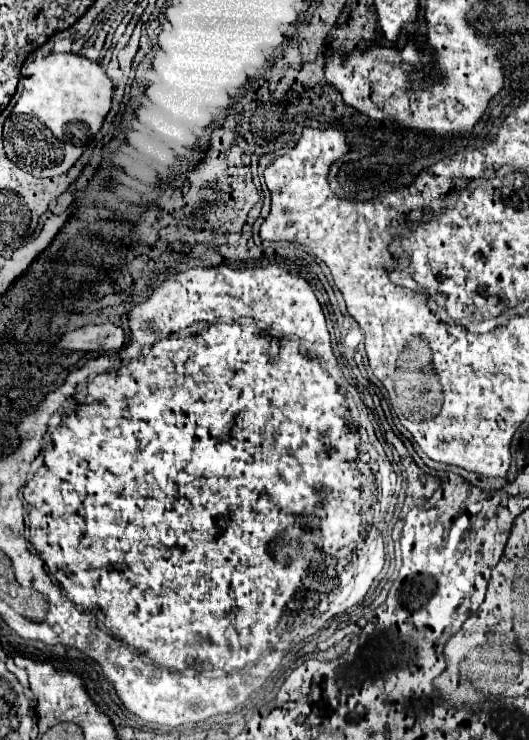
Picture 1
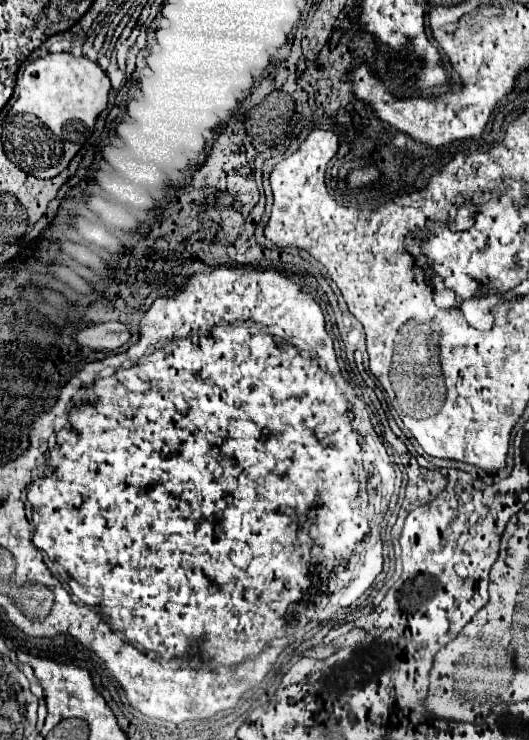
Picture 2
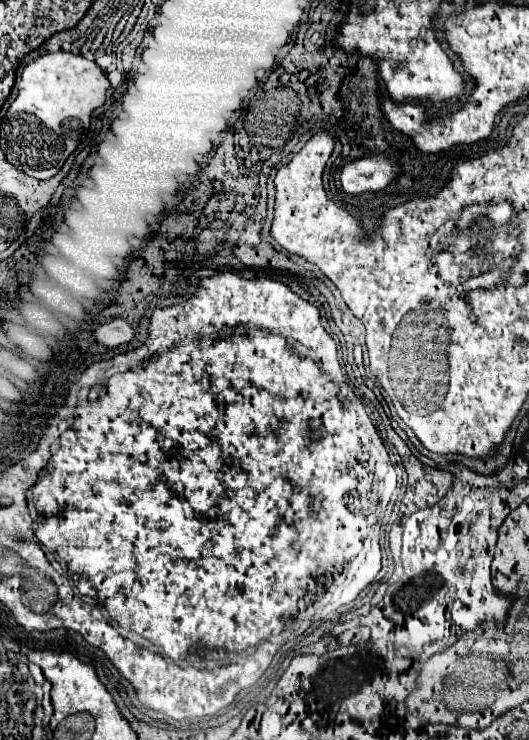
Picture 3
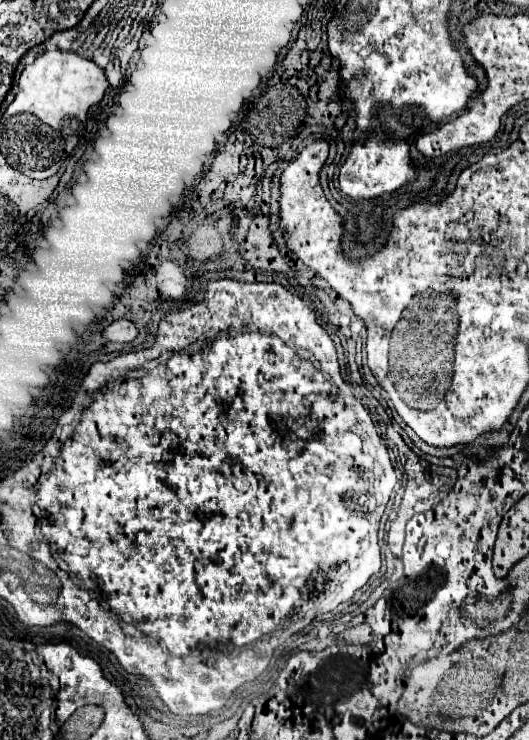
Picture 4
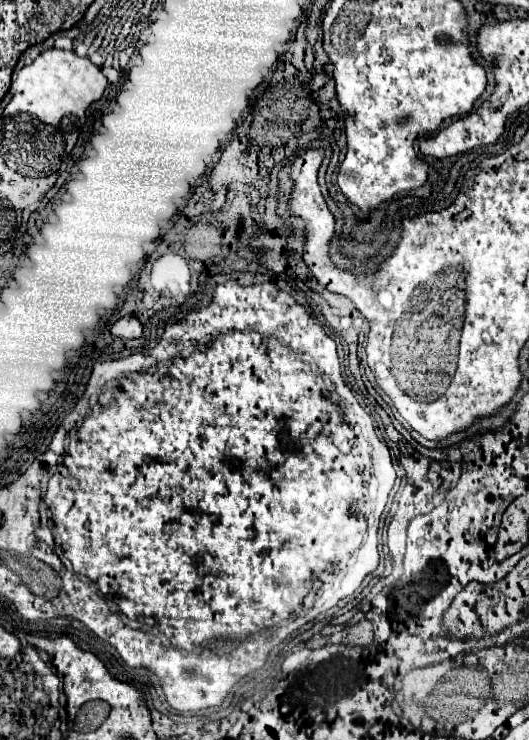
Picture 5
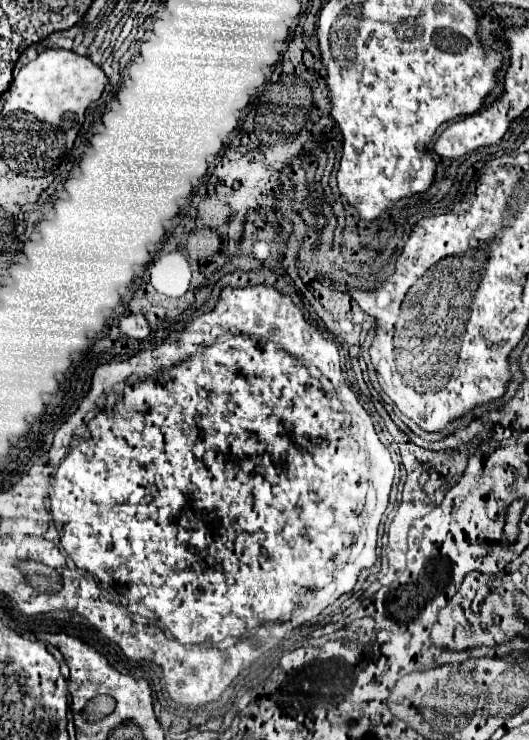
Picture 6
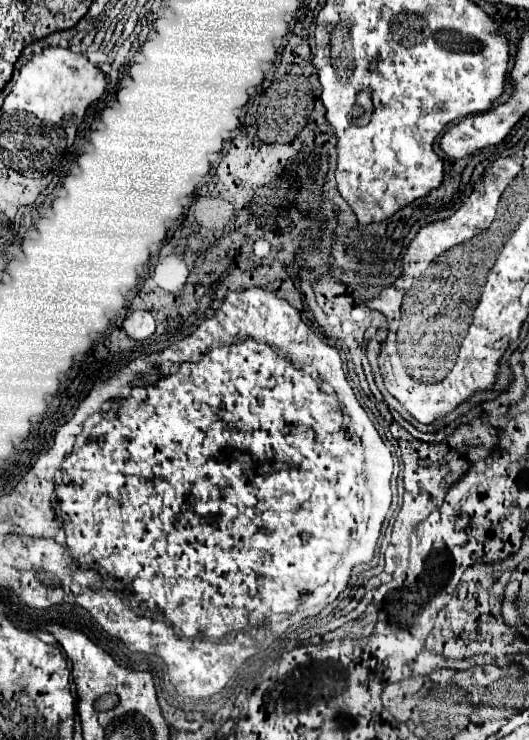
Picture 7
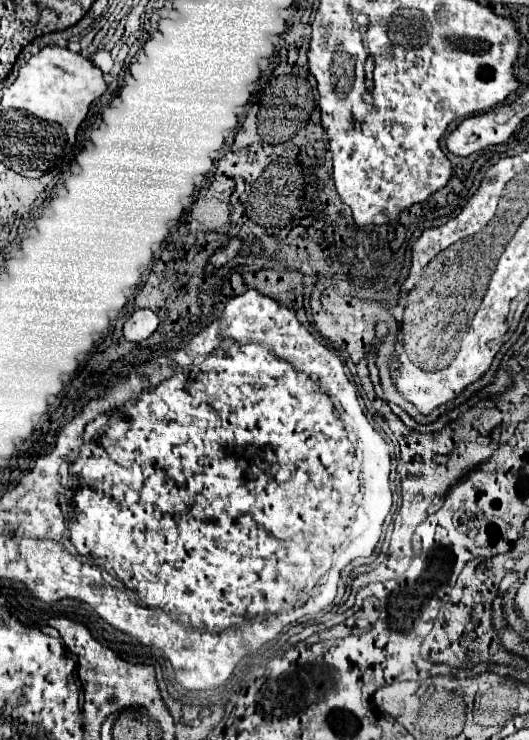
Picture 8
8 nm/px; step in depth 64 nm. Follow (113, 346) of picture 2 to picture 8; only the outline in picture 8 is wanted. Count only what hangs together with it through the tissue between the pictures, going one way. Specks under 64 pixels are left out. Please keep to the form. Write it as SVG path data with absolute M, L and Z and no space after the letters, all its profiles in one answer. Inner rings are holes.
M136 310L124 322L124 336L132 342L140 342L152 336L156 326L158 326L158 316L152 310Z

